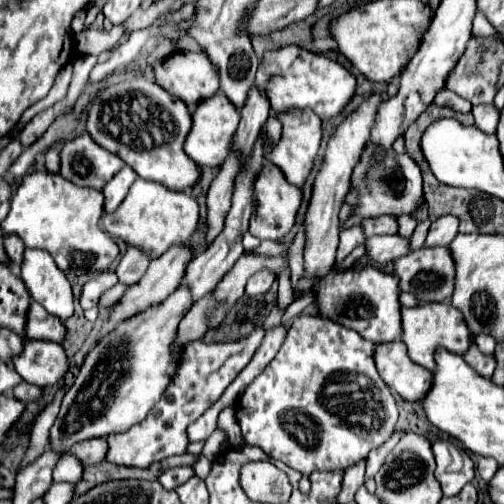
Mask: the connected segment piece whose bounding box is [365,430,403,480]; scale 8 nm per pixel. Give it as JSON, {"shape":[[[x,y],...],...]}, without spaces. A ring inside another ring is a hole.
{"shape":[[[395,430],[395,436],[391,436],[391,440],[389,440],[387,444],[383,444],[383,446],[375,448],[373,452],[369,452],[369,456],[367,456],[367,472],[365,472],[365,480],[373,478],[373,476],[377,474],[377,470],[381,468],[385,456],[393,450],[393,446],[399,442],[401,436],[403,436],[403,432],[401,432],[401,430]]]}

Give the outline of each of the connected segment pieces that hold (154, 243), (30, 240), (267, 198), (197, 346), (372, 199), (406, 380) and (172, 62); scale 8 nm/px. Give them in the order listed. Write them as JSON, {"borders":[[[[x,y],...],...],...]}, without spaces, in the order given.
{"borders":[[[[137,178],[129,196],[113,214],[103,216],[103,226],[111,236],[123,238],[127,246],[139,248],[149,258],[159,258],[173,244],[187,244],[199,224],[199,206],[187,192],[169,190],[157,182]]],[[[31,172],[23,178],[17,192],[13,194],[11,210],[9,210],[7,218],[1,222],[1,232],[5,236],[17,234],[23,240],[25,248],[47,250],[53,256],[53,260],[55,260],[55,264],[61,272],[75,272],[75,274],[91,272],[91,274],[97,274],[97,272],[107,270],[119,254],[119,248],[113,242],[113,238],[99,230],[101,214],[103,214],[103,194],[99,190],[81,188],[81,186],[65,180],[61,174]]],[[[265,162],[261,172],[257,174],[257,182],[253,182],[253,190],[255,190],[255,212],[249,222],[249,232],[259,240],[281,240],[295,224],[295,214],[301,206],[301,188],[289,184],[275,164]]],[[[257,328],[247,338],[239,342],[231,342],[231,344],[229,342],[207,344],[203,340],[189,342],[185,348],[185,360],[181,360],[181,368],[177,368],[177,376],[173,376],[173,384],[169,384],[161,400],[151,408],[149,416],[141,424],[135,424],[133,428],[129,428],[129,432],[113,434],[107,438],[109,452],[105,460],[119,466],[149,468],[151,464],[161,462],[163,458],[185,454],[187,444],[189,444],[187,426],[195,422],[199,416],[203,416],[203,412],[219,400],[225,388],[249,364],[263,336],[265,336],[265,330]]],[[[367,144],[359,158],[359,164],[353,168],[351,182],[357,192],[357,208],[353,208],[353,216],[341,224],[341,228],[357,226],[361,220],[377,218],[383,214],[401,216],[413,212],[423,202],[419,166],[407,154],[397,154],[393,148],[385,150],[379,144]]],[[[401,340],[377,344],[373,352],[379,376],[403,400],[421,400],[431,386],[431,372],[411,362]]],[[[175,52],[165,60],[155,60],[153,72],[155,82],[167,92],[173,92],[173,96],[183,100],[189,108],[219,90],[217,70],[205,52]]]]}

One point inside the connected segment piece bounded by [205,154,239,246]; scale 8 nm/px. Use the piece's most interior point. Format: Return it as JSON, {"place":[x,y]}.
{"place":[219,194]}

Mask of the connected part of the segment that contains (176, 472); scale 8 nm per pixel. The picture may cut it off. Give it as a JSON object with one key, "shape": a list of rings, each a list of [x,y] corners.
{"shape":[[[179,466],[179,468],[169,468],[159,476],[159,482],[163,484],[163,488],[167,490],[175,490],[181,484],[185,484],[189,478],[195,476],[195,470],[191,466]]]}

